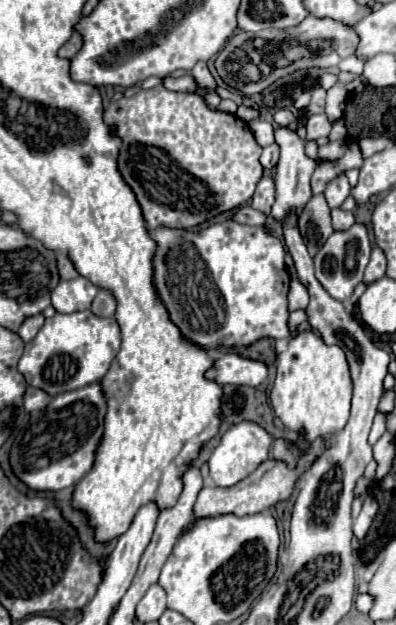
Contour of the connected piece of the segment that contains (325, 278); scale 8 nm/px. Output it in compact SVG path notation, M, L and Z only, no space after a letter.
M355 223L349 231L335 231L327 243L315 255L315 277L323 285L323 289L337 301L351 297L353 289L363 281L363 271L369 263L371 243L367 237L367 229Z

